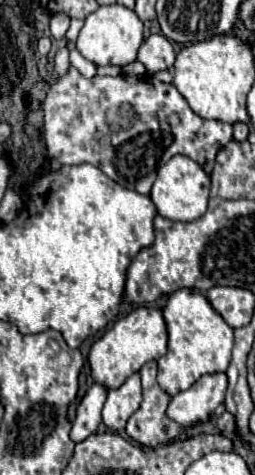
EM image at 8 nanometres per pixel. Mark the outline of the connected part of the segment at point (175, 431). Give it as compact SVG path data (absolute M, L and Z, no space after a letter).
M147 362L139 374L143 382L143 402L139 410L129 418L125 430L141 446L157 448L163 446L165 442L179 438L183 432L187 432L187 428L173 422L165 414L171 396L163 392L155 380L157 362Z

